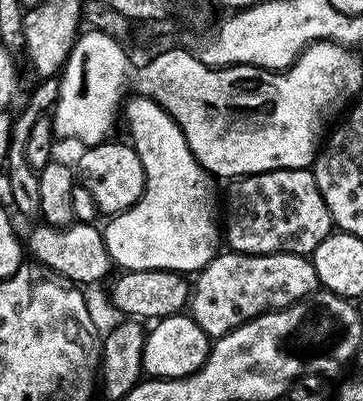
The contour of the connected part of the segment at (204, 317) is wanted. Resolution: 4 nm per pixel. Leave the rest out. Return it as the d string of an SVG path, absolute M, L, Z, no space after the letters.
M228 249L217 253L195 279L190 287L190 314L212 341L221 339L242 325L245 319L299 303L318 287L311 258L294 253L247 255Z

